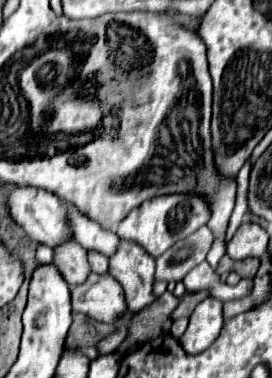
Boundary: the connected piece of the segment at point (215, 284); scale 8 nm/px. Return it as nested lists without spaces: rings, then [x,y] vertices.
[[[202,261],[198,267],[194,267],[182,283],[186,285],[188,291],[206,291],[208,297],[214,297],[218,301],[230,301],[230,299],[240,299],[250,293],[253,287],[253,279],[242,279],[238,285],[230,287],[222,283],[220,275],[212,271],[208,261]]]

